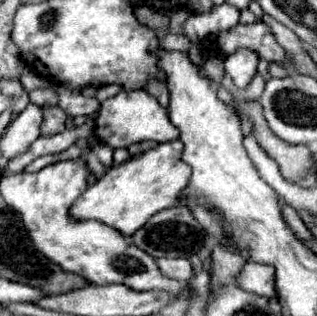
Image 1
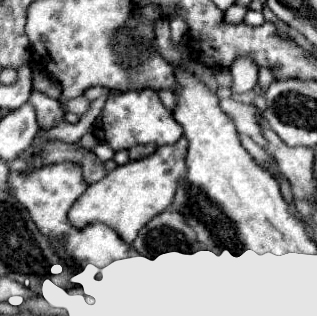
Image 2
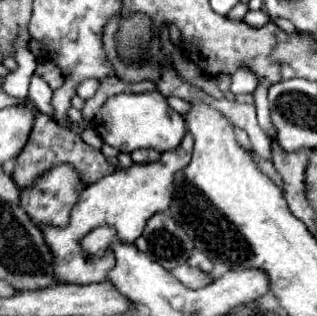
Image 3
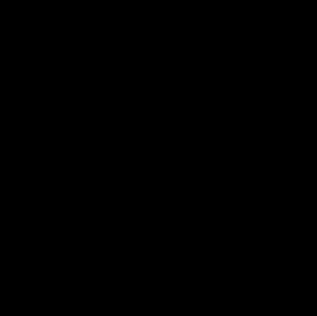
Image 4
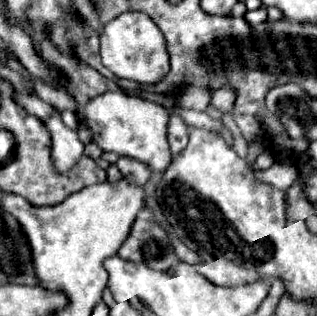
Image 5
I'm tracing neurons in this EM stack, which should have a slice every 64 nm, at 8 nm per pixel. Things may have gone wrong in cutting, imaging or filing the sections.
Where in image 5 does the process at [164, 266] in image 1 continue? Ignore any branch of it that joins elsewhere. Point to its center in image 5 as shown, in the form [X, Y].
[219, 270]

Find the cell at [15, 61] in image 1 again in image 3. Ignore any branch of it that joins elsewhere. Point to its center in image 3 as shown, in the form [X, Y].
[4, 21]

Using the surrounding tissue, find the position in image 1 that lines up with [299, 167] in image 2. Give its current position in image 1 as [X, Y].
[299, 172]

